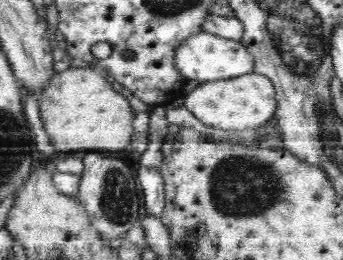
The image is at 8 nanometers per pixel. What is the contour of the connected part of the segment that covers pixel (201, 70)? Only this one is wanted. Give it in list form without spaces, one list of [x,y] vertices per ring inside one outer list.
[[[202,32],[187,37],[182,45],[176,48],[174,66],[188,80],[199,82],[216,82],[223,79],[239,78],[254,72],[255,60],[240,40],[226,39],[218,35]]]

